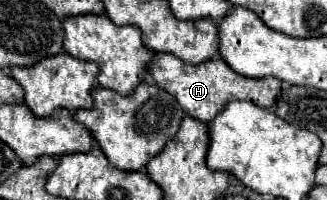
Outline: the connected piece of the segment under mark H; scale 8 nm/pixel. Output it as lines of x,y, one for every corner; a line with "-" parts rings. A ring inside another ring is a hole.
157,53
153,63
149,65
149,71
157,81
157,85
163,87
167,93
171,93
177,99
177,103
185,109
185,113
201,121
211,121
217,113
221,113
221,105
225,105
225,101
251,101
259,107
273,109
273,101
277,101
277,93
281,91
283,85
275,77
263,77
263,79
241,77
239,73
233,73
233,69
229,69
229,65
221,61
221,57
215,57
199,65
189,65
179,57

